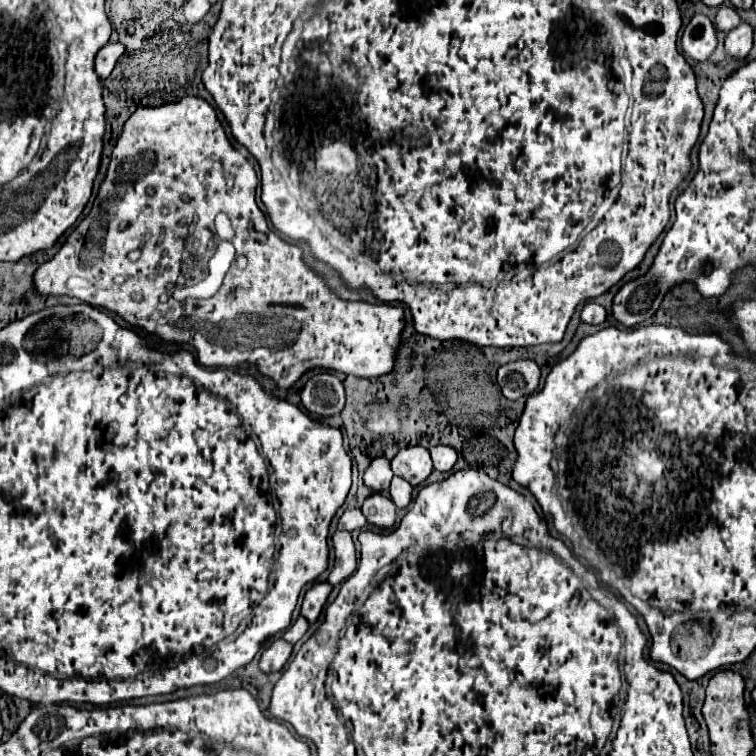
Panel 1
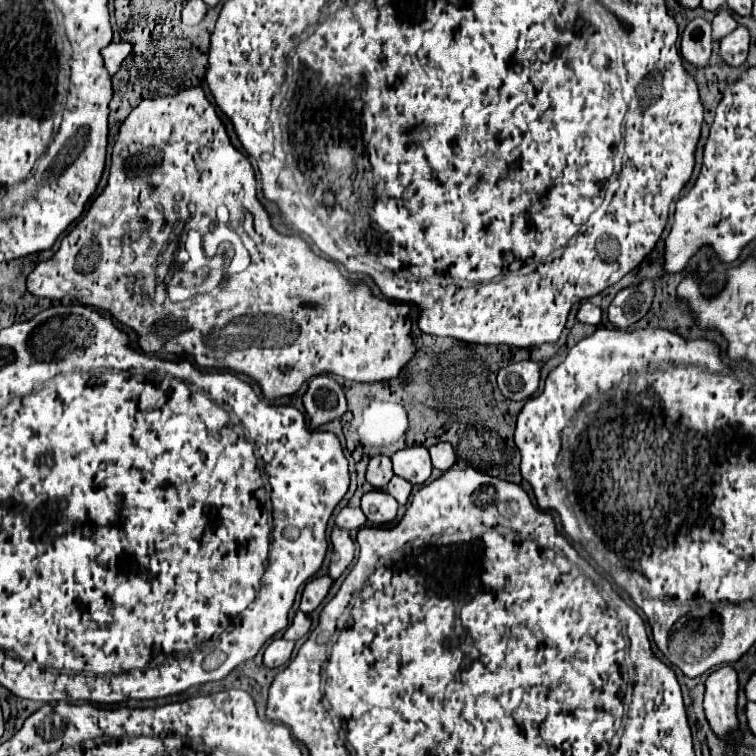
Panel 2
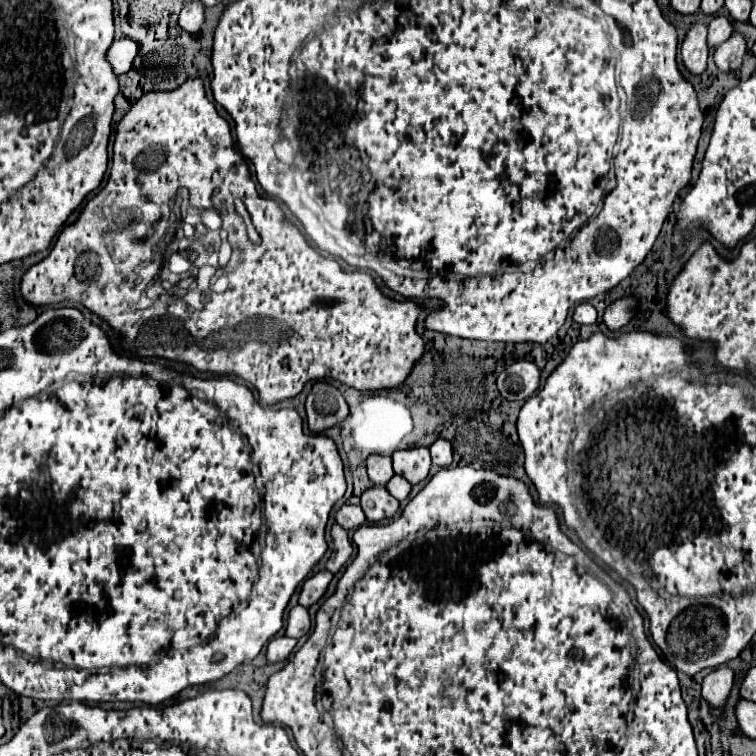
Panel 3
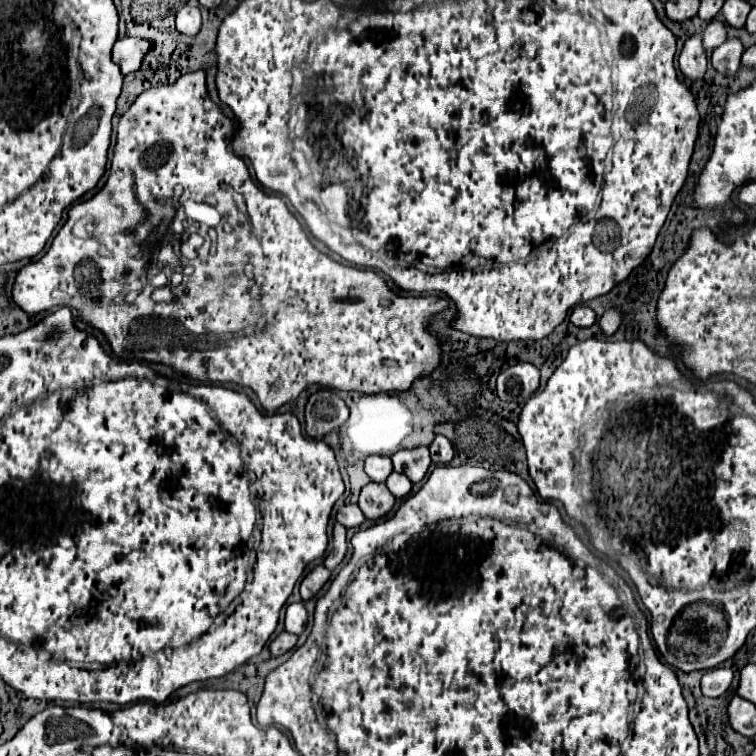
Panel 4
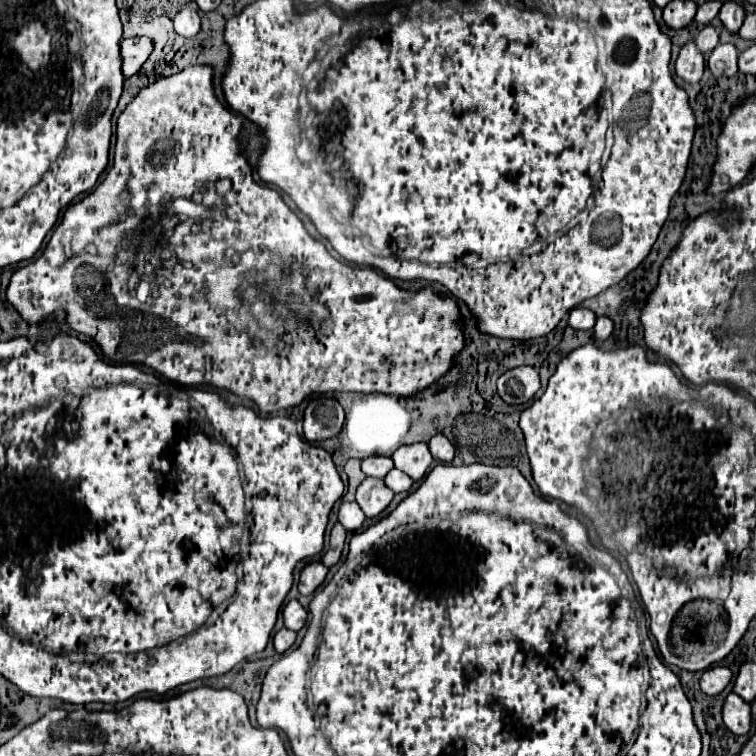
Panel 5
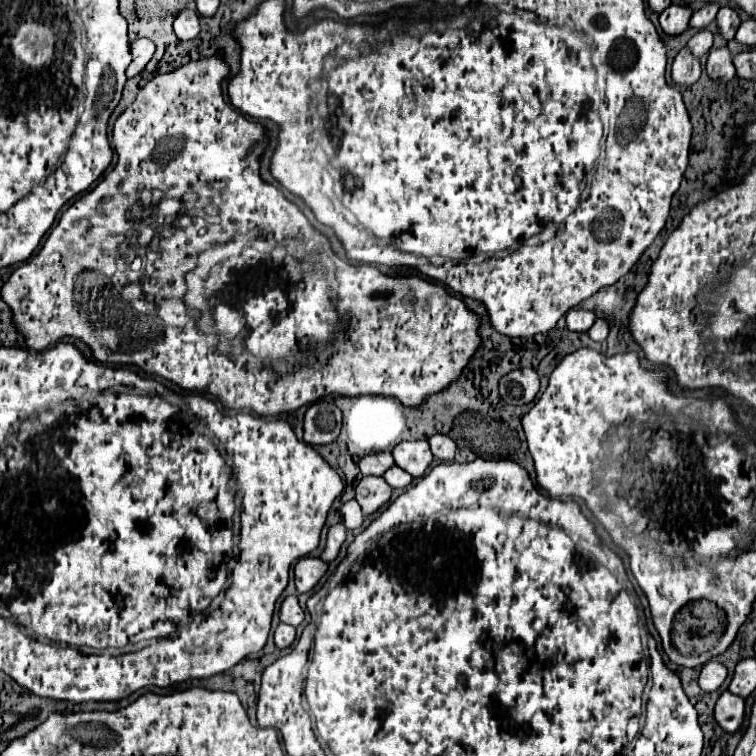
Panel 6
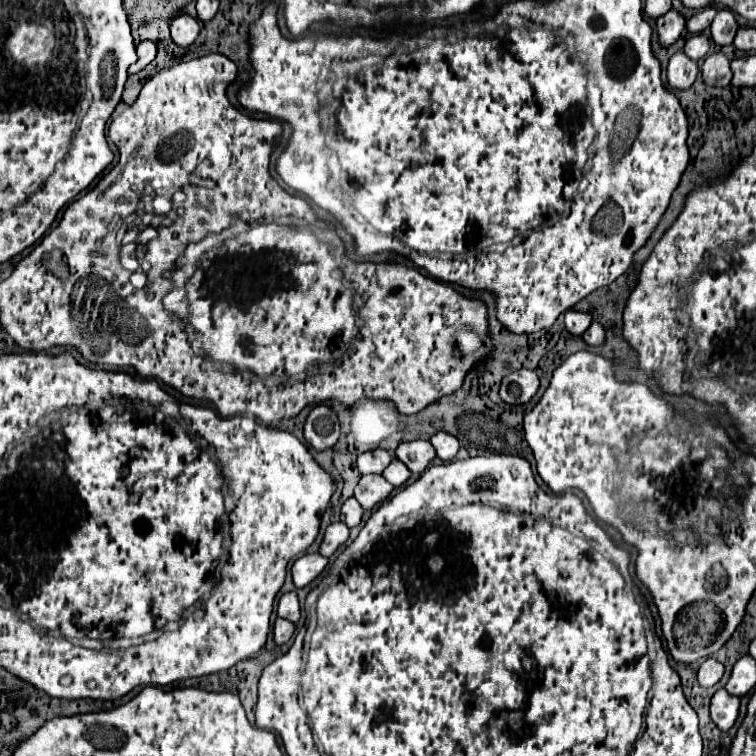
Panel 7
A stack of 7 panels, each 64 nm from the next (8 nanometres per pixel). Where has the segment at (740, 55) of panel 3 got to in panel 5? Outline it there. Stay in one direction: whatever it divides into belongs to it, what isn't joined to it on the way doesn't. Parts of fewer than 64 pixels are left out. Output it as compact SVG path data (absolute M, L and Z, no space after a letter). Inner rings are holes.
M720 44L710 52L708 68L716 78L720 78L720 76L730 78L730 76L734 76L738 72L736 58L738 58L738 50L732 44Z

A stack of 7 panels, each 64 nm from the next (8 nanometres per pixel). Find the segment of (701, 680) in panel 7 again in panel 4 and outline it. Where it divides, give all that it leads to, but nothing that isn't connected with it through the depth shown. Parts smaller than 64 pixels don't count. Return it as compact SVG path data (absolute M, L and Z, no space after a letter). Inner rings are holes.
M712 668L702 676L702 694L710 696L710 698L718 698L722 696L728 686L732 684L732 670L730 668Z

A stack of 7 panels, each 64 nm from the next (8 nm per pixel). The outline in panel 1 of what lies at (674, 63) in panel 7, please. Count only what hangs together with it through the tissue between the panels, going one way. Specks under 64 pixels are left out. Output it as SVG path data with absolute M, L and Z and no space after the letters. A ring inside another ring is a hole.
M696 14L684 34L682 34L682 50L696 62L704 62L710 58L710 54L714 52L716 48L716 28L714 24L702 16L702 14Z

